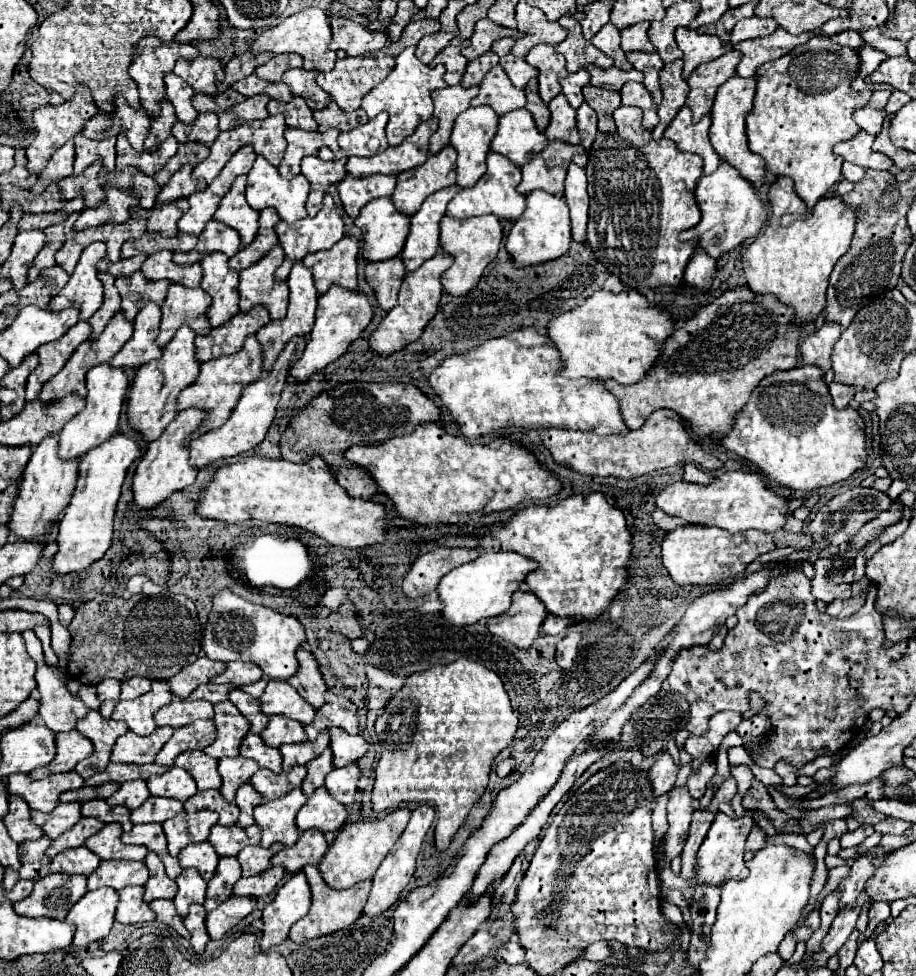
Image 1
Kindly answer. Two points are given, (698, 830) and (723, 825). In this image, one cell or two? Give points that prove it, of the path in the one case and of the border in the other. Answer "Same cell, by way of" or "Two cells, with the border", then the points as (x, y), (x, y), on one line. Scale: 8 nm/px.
Two cells, with the border (684, 879), (695, 877), (695, 859), (697, 858), (698, 850), (715, 819)

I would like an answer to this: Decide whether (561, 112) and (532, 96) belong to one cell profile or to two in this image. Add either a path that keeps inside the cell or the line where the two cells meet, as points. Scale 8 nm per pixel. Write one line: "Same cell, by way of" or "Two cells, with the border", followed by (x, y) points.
Two cells, with the border (544, 133), (546, 131), (546, 128), (548, 127), (551, 116), (551, 112), (548, 108), (548, 105)

